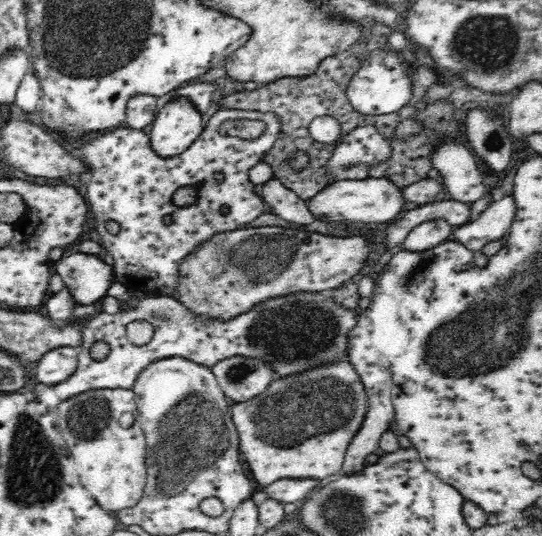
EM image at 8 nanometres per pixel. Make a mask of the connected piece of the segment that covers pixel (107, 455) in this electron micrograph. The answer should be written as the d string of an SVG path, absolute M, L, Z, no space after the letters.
M98 388L74 394L57 405L58 425L68 442L70 452L90 475L94 475L94 485L88 485L88 491L98 504L109 512L116 513L121 509L133 508L145 494L149 469L146 465L147 443L137 417L138 404L133 388Z

